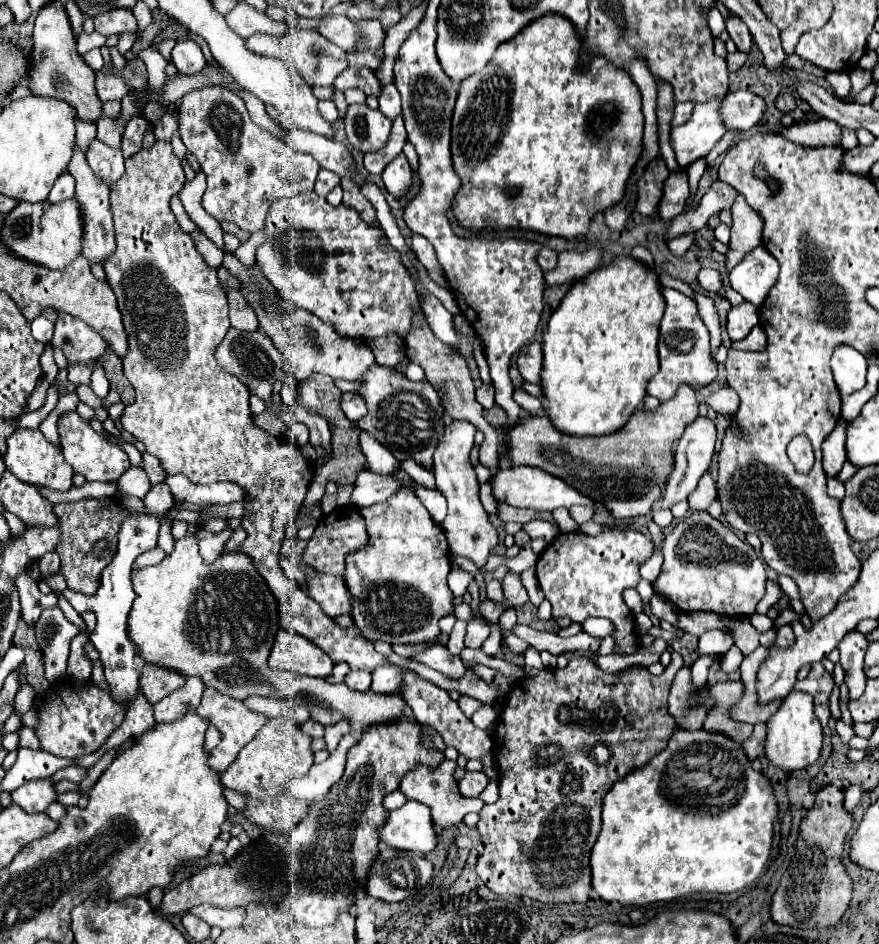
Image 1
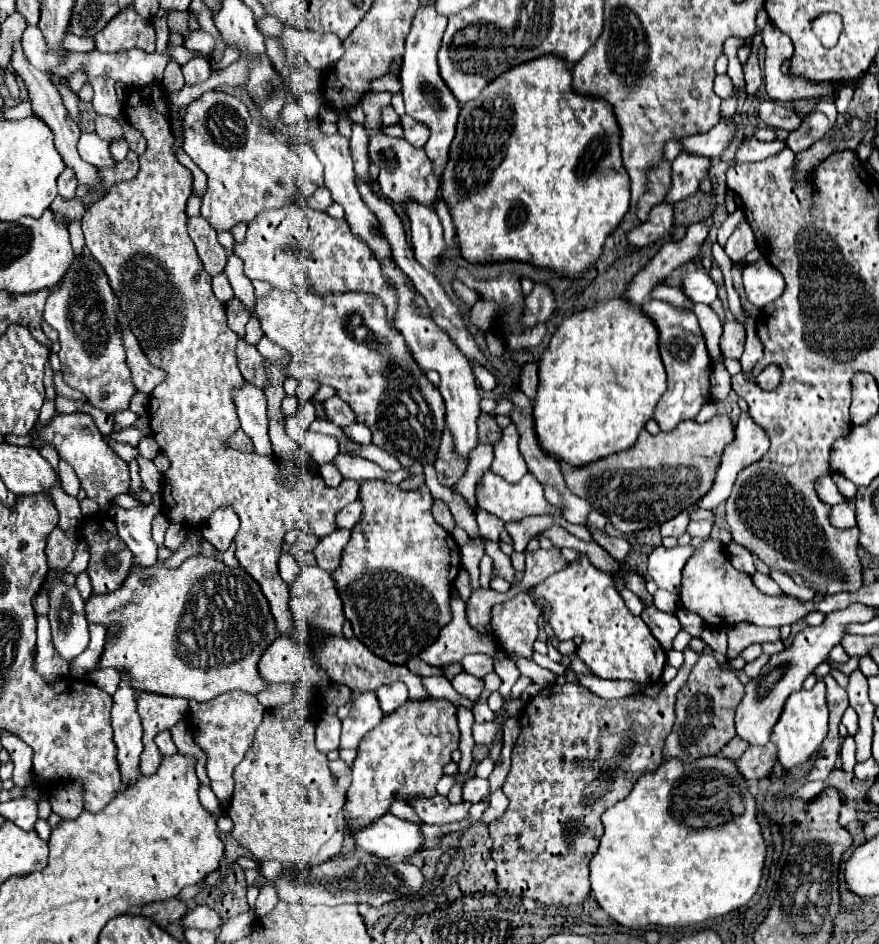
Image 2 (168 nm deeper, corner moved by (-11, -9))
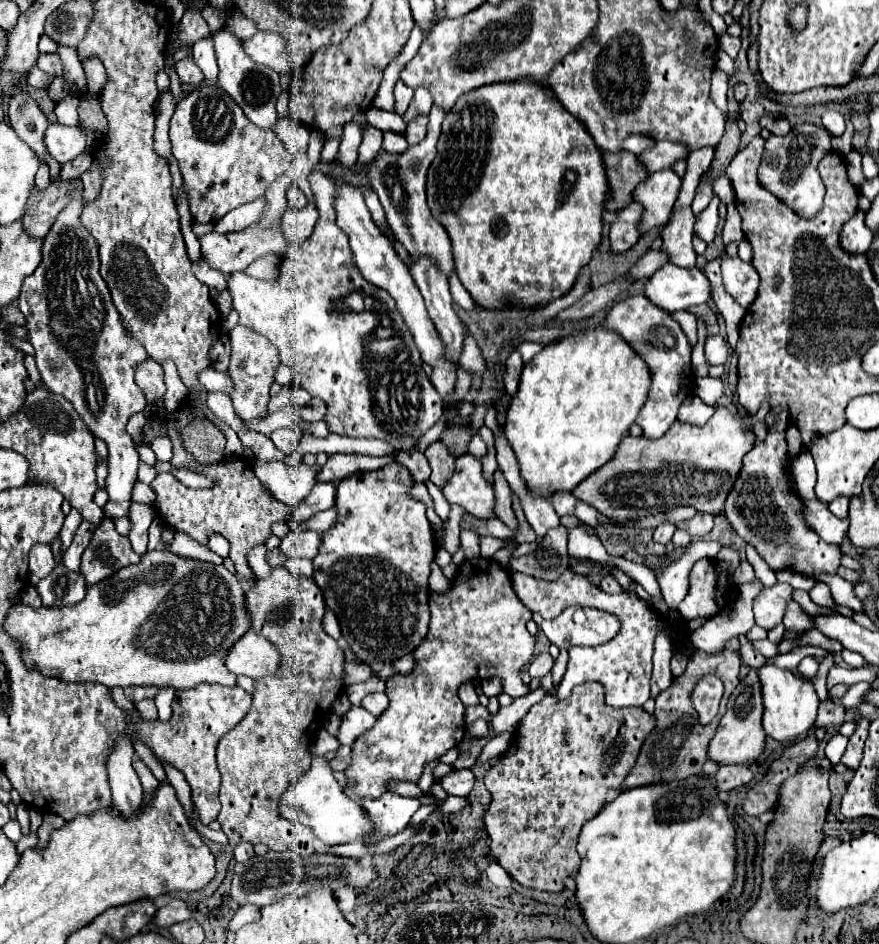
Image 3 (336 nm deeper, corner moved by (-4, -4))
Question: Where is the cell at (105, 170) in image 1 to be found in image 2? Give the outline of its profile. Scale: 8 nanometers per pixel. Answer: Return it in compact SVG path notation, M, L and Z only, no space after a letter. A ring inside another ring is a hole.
M95 132L93 134L81 134L79 140L79 154L85 162L97 166L99 170L113 170L117 166L117 160L113 158L109 150L109 142L99 138Z

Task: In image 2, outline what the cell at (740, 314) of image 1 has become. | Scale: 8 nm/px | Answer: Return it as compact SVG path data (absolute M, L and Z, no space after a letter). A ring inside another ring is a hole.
M727 320L723 324L721 352L725 358L741 358L745 346L745 328L737 320Z

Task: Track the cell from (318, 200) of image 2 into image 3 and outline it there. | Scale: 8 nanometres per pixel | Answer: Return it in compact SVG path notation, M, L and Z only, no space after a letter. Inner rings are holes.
M290 187L286 193L286 199L288 199L288 209L292 209L292 211L302 211L308 203L306 195L298 187Z

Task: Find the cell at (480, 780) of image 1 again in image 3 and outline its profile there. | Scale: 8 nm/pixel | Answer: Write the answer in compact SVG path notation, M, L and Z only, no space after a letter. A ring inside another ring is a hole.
M462 769L462 771L452 771L448 775L444 775L440 779L442 789L448 795L458 795L458 797L466 797L474 785L474 773L470 769Z

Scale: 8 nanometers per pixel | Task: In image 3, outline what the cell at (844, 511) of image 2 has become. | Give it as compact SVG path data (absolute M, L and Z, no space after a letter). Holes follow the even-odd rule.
M802 497L804 523L810 525L824 541L840 545L848 531L848 519L838 519L828 511L828 505Z

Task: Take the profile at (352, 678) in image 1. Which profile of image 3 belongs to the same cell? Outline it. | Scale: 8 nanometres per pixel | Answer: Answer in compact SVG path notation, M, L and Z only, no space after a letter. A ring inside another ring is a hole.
M352 707L342 719L338 741L342 745L352 745L364 731L368 731L374 725L374 721L376 717L366 713L362 707Z

